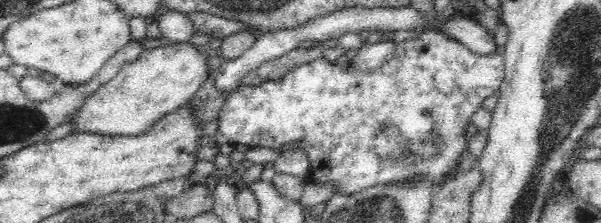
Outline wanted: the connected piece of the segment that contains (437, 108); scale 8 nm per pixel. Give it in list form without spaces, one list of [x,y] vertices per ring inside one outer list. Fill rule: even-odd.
[[[426,29],[421,36],[396,43],[392,57],[388,57],[388,61],[384,61],[384,64],[376,70],[360,71],[350,65],[339,67],[335,62],[330,62],[323,57],[291,68],[280,80],[264,81],[260,85],[244,85],[244,87],[236,88],[236,91],[230,93],[230,97],[224,101],[221,111],[218,113],[218,131],[214,135],[214,142],[233,144],[242,149],[265,147],[278,153],[280,153],[280,148],[287,144],[292,146],[294,143],[299,143],[296,148],[292,147],[292,149],[302,149],[308,156],[309,175],[307,181],[316,184],[332,184],[336,193],[342,195],[350,195],[376,184],[419,180],[420,176],[430,180],[432,187],[436,189],[456,175],[455,171],[461,160],[461,155],[467,150],[469,139],[466,139],[466,129],[468,129],[468,124],[472,123],[470,119],[483,105],[486,98],[494,96],[494,93],[499,91],[504,77],[505,63],[501,51],[494,51],[486,55],[478,54],[443,31]]]

